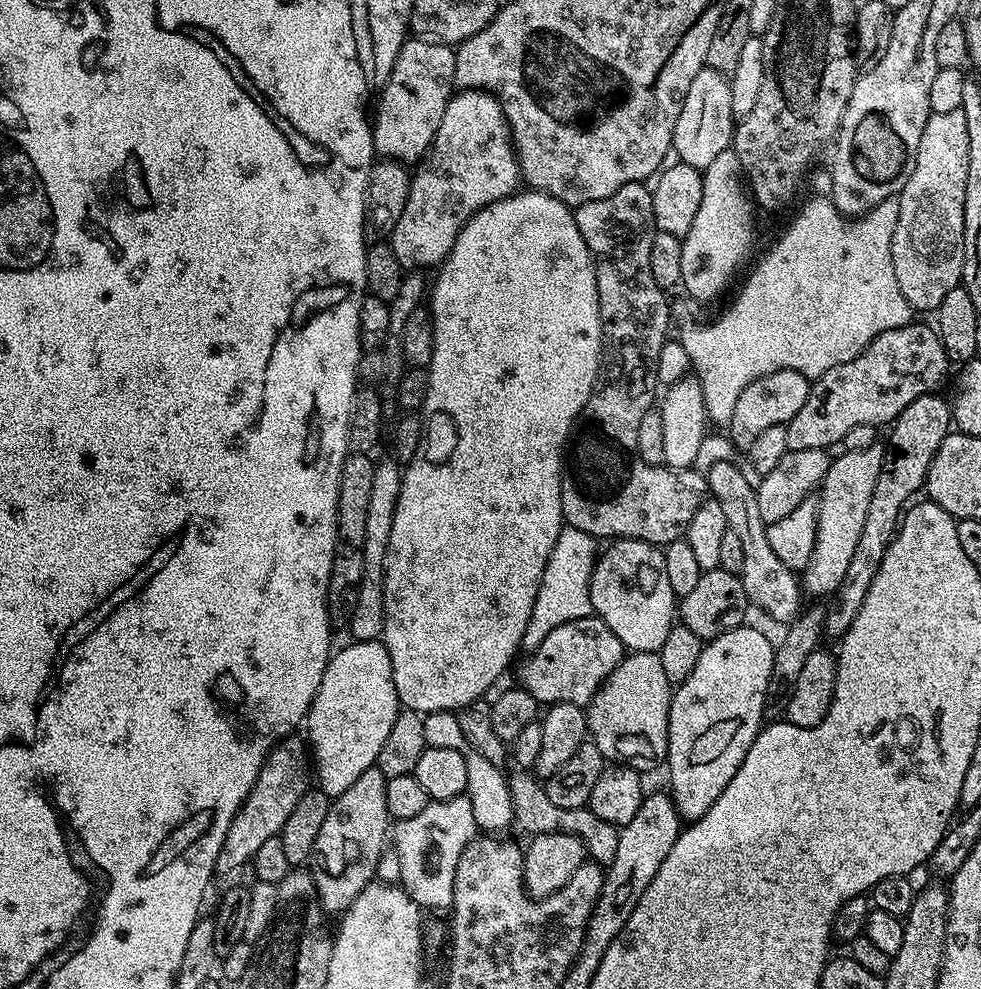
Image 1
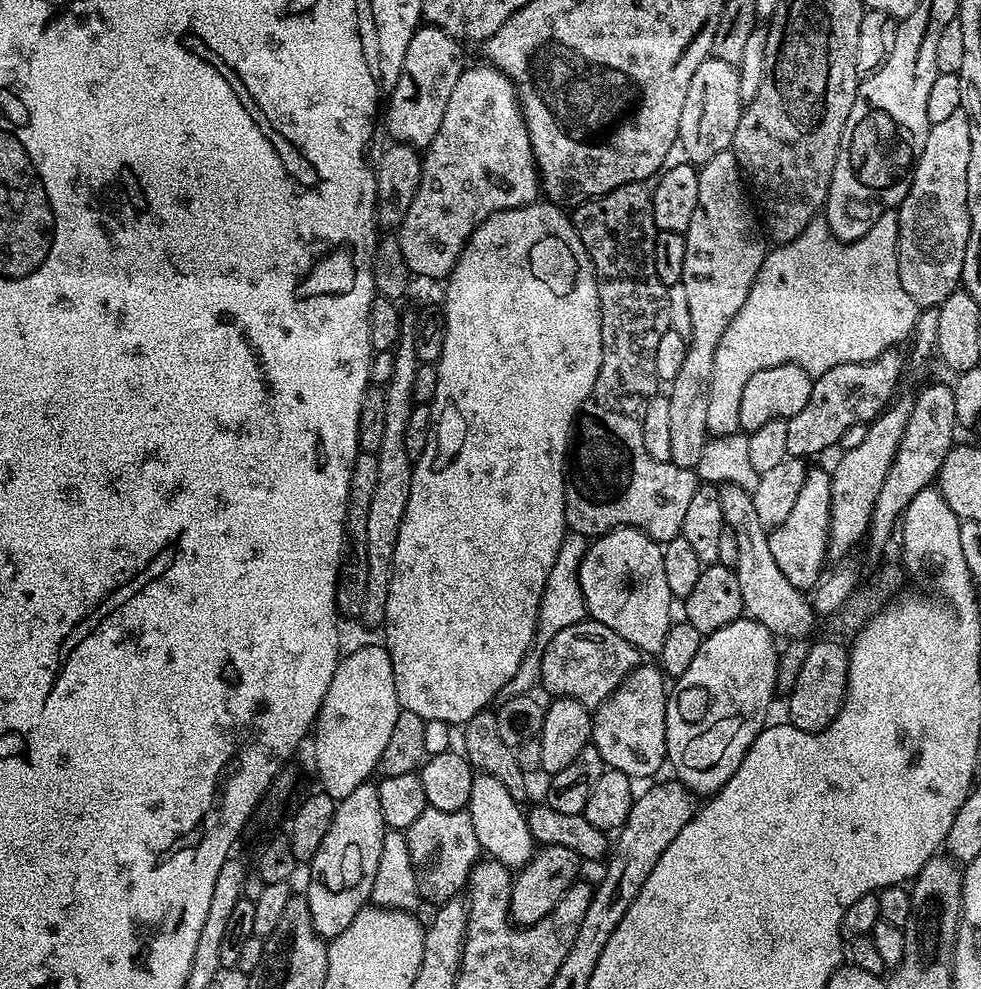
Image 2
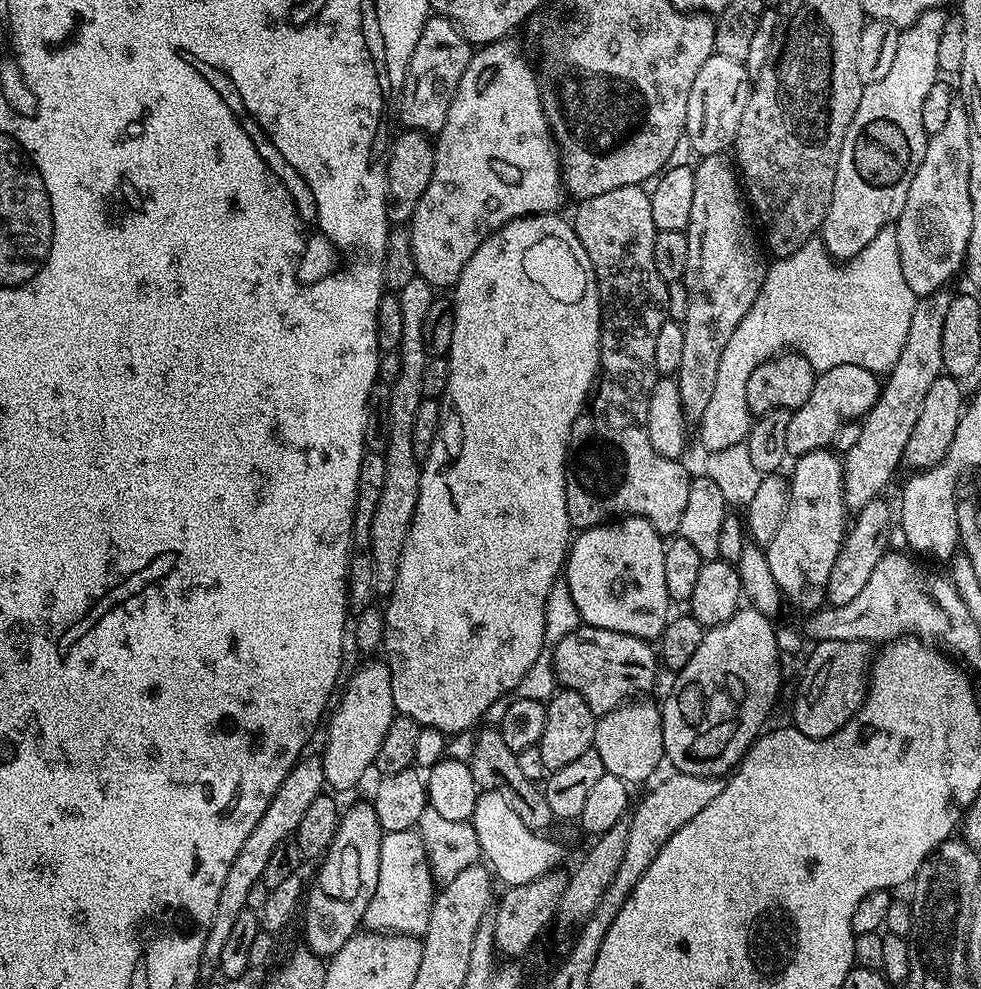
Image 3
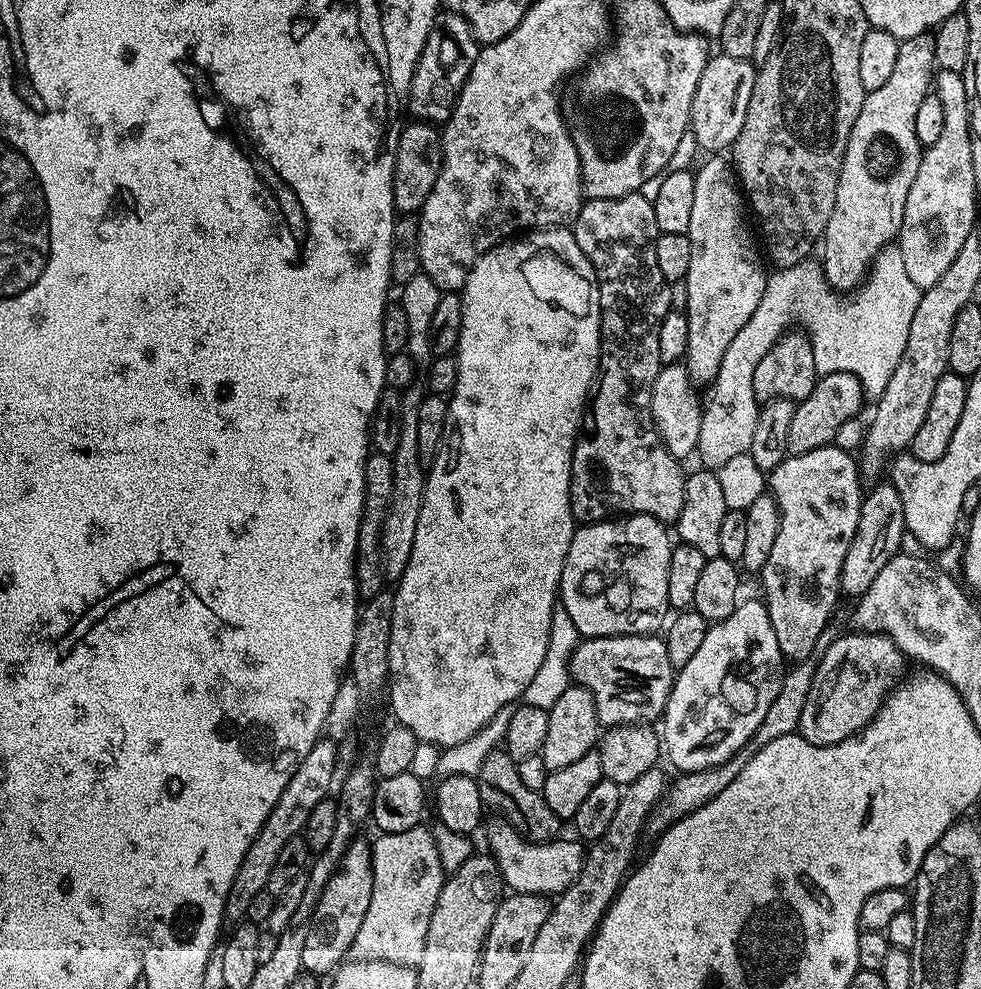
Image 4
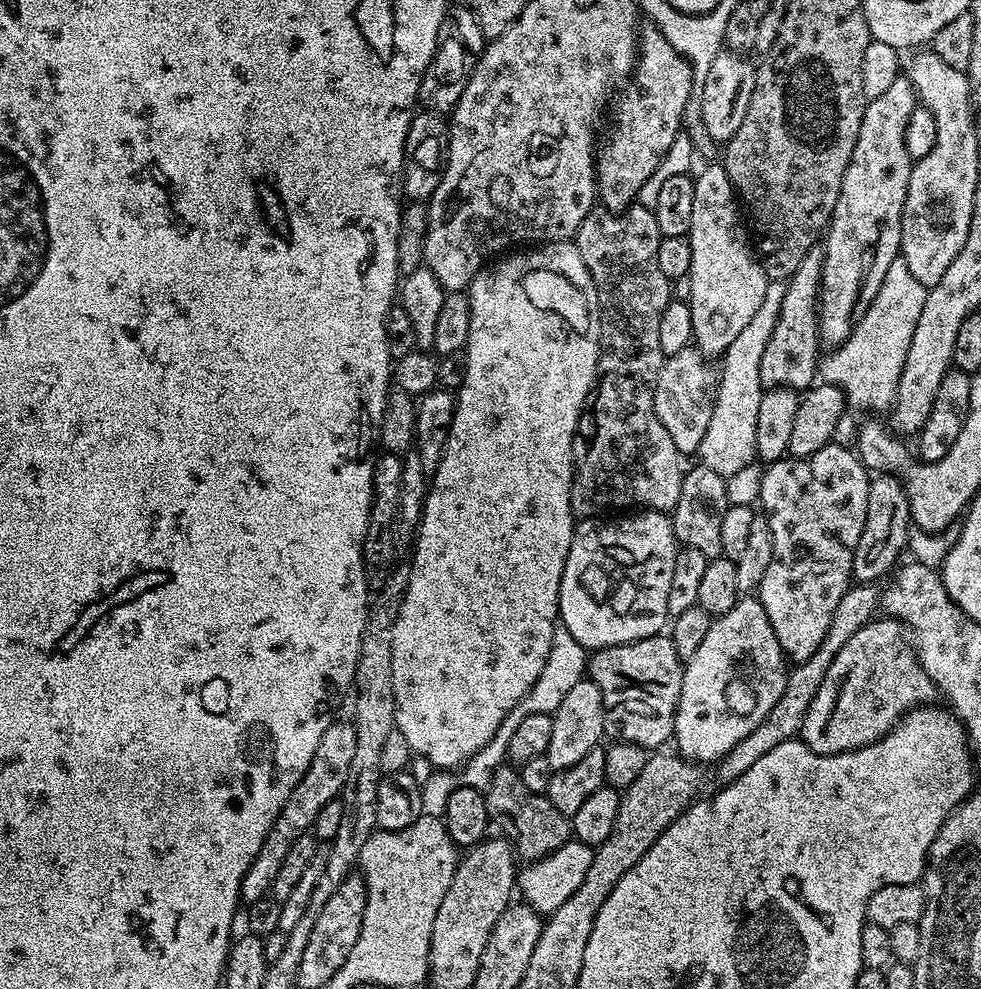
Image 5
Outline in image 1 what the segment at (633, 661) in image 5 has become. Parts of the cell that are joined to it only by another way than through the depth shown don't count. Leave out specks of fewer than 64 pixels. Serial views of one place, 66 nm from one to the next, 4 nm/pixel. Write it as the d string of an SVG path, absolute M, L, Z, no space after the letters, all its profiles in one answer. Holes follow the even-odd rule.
M593 614L586 618L571 620L550 630L550 634L546 634L546 638L542 638L542 642L536 648L531 649L527 655L528 657L524 661L522 661L523 659L519 661L521 664L518 684L525 692L529 692L534 697L537 705L579 704L586 706L591 702L592 695L604 683L605 678L620 665L626 655L626 646L618 638L618 634L614 634L614 630L610 630L610 626L606 626L604 620Z

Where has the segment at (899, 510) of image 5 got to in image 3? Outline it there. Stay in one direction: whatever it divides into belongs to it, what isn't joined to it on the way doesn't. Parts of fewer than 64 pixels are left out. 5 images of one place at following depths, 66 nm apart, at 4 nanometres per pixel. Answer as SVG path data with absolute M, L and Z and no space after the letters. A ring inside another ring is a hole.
M882 498L871 500L855 513L856 518L854 516L849 525L844 542L834 560L833 569L830 570L825 596L825 601L830 606L844 606L859 595L859 591L866 586L871 571L889 551L890 532L892 528L894 530L894 512L893 509L891 512L883 500Z

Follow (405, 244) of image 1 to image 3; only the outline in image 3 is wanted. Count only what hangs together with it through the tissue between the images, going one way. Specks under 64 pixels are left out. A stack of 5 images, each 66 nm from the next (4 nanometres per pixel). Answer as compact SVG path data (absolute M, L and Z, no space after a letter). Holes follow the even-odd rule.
M497 42L477 47L472 61L458 82L458 90L450 102L446 122L435 137L434 174L414 206L414 214L407 225L410 246L414 254L416 274L433 290L451 289L458 282L466 262L474 258L474 250L492 232L506 222L523 216L542 216L557 211L566 193L560 171L560 153L544 116L540 101L542 84L532 77L532 68L520 57L520 48L512 42Z

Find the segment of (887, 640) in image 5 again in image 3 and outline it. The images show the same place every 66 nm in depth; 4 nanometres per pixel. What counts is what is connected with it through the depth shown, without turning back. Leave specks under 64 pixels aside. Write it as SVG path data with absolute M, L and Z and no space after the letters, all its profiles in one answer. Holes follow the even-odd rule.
M821 640L811 645L812 653L808 656L808 665L804 668L804 677L796 688L796 697L792 700L792 720L795 731L806 734L806 738L821 740L833 736L846 722L850 722L862 706L864 694L868 690L870 679L870 665L874 659L869 645L864 641L858 642L830 642Z

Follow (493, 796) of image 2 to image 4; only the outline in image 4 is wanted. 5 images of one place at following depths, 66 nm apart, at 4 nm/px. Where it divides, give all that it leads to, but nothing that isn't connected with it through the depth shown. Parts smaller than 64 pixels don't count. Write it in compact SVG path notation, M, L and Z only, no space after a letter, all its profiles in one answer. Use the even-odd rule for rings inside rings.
M506 822L492 825L488 830L489 851L496 859L496 865L503 876L504 885L513 893L534 893L556 896L573 884L581 872L585 845L577 839L557 838L550 841L533 842L525 840L519 832Z

